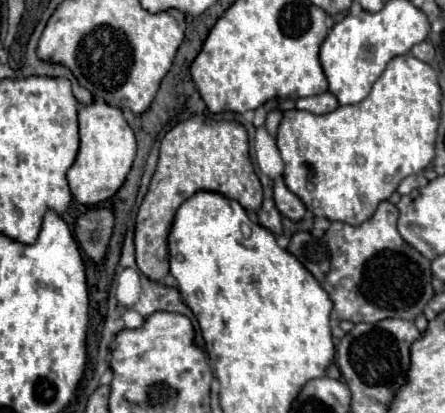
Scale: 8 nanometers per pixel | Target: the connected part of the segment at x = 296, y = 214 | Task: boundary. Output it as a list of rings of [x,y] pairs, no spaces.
[[[276,177],[274,179],[274,201],[276,201],[276,207],[278,211],[292,219],[292,221],[302,221],[304,213],[306,213],[306,207],[304,203],[300,201],[300,197],[296,197],[282,181],[282,177]]]

